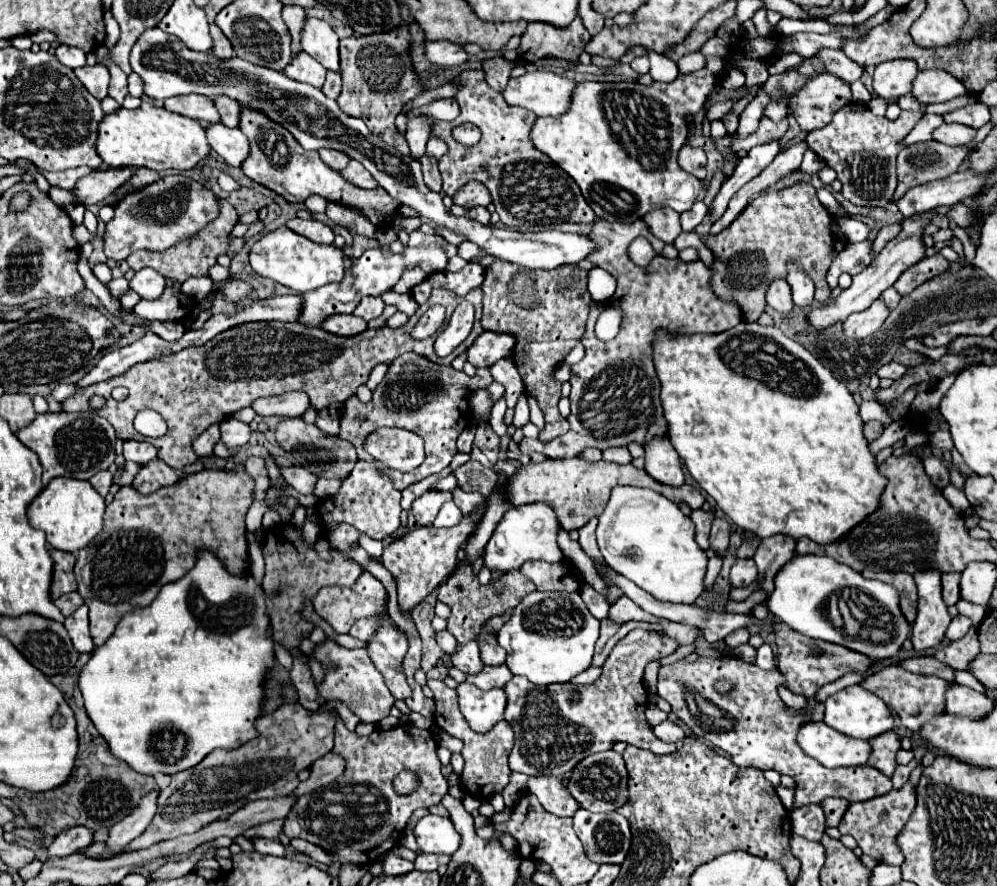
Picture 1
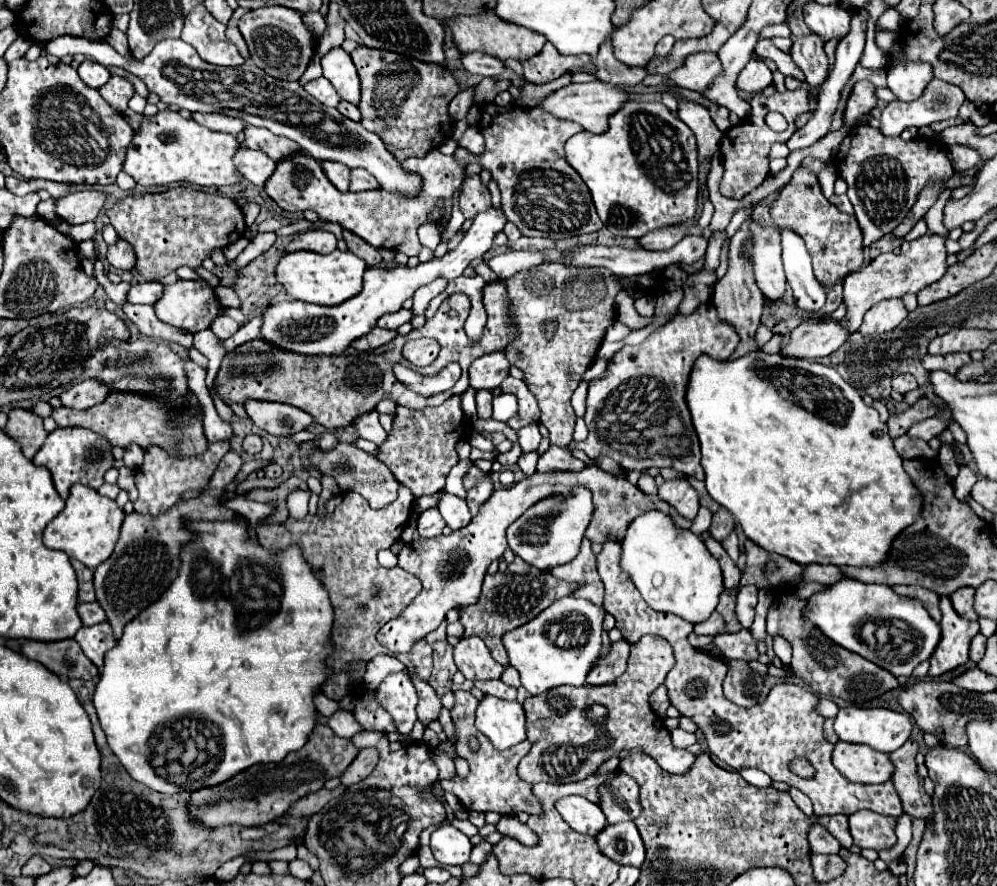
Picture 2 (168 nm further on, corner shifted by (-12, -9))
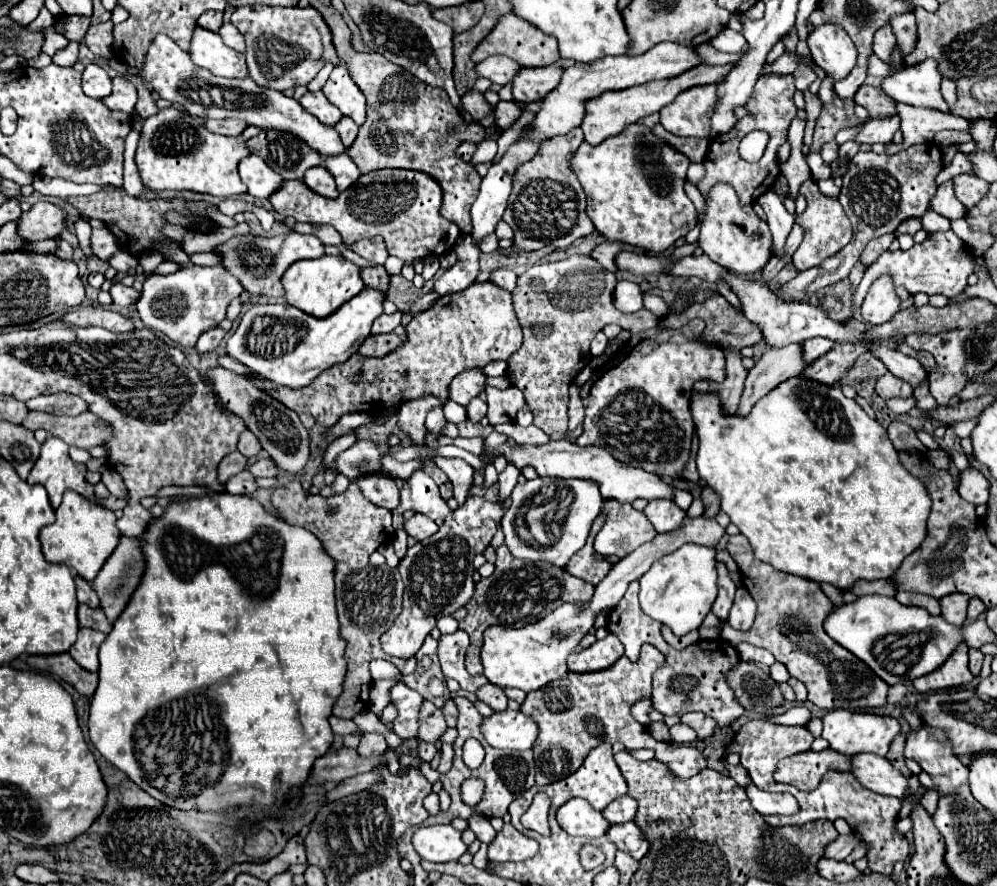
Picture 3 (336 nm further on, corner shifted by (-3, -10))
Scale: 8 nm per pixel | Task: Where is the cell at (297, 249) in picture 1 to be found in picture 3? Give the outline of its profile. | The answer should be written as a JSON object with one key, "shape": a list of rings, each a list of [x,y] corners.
{"shape":[[[333,255],[297,261],[295,265],[287,267],[287,273],[283,273],[283,289],[285,289],[287,303],[295,305],[297,309],[301,309],[313,317],[331,315],[345,301],[355,297],[363,287],[365,285],[359,277],[359,267],[345,261],[343,257],[333,257]]]}

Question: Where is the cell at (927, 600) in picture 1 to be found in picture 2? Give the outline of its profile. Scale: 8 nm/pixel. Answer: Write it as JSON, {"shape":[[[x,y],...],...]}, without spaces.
{"shape":[[[942,596],[940,610],[942,610],[942,622],[940,622],[942,640],[930,660],[928,676],[932,676],[932,678],[942,676],[958,666],[964,666],[968,662],[970,642],[980,630],[978,622],[964,620],[956,614],[948,596]]]}

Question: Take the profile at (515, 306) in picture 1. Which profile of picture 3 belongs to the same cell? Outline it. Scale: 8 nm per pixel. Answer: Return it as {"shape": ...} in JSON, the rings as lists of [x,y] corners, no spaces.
{"shape":[[[573,255],[557,263],[541,263],[529,267],[525,273],[517,277],[517,287],[513,289],[513,307],[519,317],[519,325],[523,329],[523,345],[507,359],[507,379],[511,385],[519,387],[525,395],[525,401],[533,413],[533,425],[543,429],[547,435],[567,431],[567,389],[573,379],[583,371],[591,361],[591,339],[609,323],[619,323],[631,333],[639,333],[659,325],[659,319],[641,309],[637,313],[623,313],[613,305],[613,289],[617,277],[615,273],[601,267],[589,255]]]}

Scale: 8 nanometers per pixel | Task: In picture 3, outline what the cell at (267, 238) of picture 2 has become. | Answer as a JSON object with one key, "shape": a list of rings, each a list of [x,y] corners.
{"shape":[[[187,265],[171,275],[147,277],[137,301],[137,311],[145,327],[161,331],[183,347],[195,347],[201,333],[217,327],[225,319],[229,303],[239,297],[241,291],[243,287],[239,285],[239,279],[231,277],[223,265]]]}

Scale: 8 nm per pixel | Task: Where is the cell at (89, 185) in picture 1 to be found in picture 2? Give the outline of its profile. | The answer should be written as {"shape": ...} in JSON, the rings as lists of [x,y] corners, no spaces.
{"shape":[[[80,190],[56,200],[56,216],[68,224],[92,222],[104,206],[104,194],[96,190]]]}

